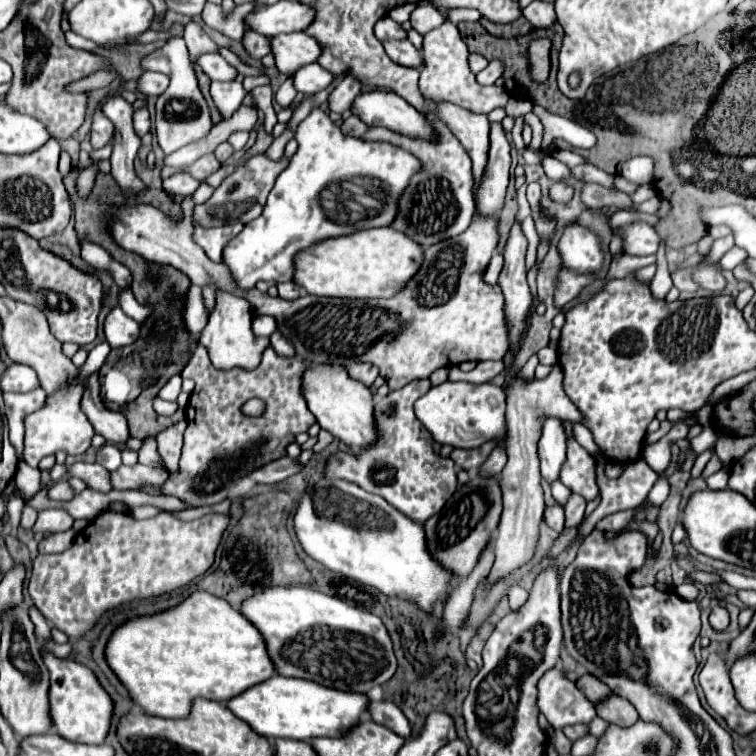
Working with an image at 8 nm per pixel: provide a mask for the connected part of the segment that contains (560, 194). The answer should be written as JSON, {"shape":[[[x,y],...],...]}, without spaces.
{"shape":[[[558,182],[558,184],[554,184],[550,188],[550,198],[552,200],[558,200],[558,202],[568,202],[572,198],[572,192],[574,192],[572,186],[568,186],[564,182]]]}

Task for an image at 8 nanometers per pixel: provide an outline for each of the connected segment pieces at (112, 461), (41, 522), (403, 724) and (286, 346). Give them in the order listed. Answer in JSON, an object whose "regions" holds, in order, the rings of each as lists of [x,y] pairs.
{"regions":[[[[104,444],[102,448],[98,448],[98,456],[96,456],[96,462],[102,464],[106,470],[116,470],[120,468],[122,460],[120,460],[120,446],[114,446],[114,444]]],[[[48,508],[38,514],[38,520],[34,524],[36,532],[62,532],[72,528],[74,518],[64,508]]],[[[370,702],[368,712],[370,712],[374,722],[384,724],[386,728],[400,734],[402,738],[412,736],[412,724],[408,722],[404,712],[396,704],[392,704],[392,702]]],[[[274,332],[270,336],[270,346],[280,354],[280,356],[294,356],[294,346],[280,334],[280,332]]]]}

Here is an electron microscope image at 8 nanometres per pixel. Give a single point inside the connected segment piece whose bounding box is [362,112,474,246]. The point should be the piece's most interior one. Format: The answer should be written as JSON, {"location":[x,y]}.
{"location":[439,203]}

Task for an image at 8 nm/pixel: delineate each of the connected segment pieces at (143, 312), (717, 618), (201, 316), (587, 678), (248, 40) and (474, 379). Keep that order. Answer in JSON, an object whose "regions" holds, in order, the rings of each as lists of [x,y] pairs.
{"regions":[[[[131,288],[121,290],[118,300],[120,300],[120,306],[126,316],[130,316],[136,322],[144,322],[144,318],[148,316],[148,306],[140,306]]],[[[714,606],[708,620],[710,620],[710,626],[712,626],[714,630],[724,630],[724,628],[728,626],[728,612],[726,612],[726,608]]],[[[194,284],[190,286],[186,298],[188,298],[186,300],[186,312],[184,312],[186,328],[190,328],[190,332],[202,332],[206,322],[208,322],[208,316],[206,316],[206,308],[204,308],[202,296],[200,298],[194,296]]],[[[584,674],[582,678],[576,680],[576,686],[584,692],[584,696],[594,704],[594,702],[602,702],[602,698],[610,698],[612,690],[600,682],[598,678],[594,678],[592,674]]],[[[250,32],[242,38],[242,44],[248,52],[248,56],[252,58],[262,58],[266,54],[270,54],[270,38],[262,38],[262,34],[258,32]]],[[[480,362],[470,372],[462,372],[462,370],[458,370],[454,366],[450,370],[450,380],[464,380],[464,382],[472,382],[472,384],[486,384],[494,376],[498,376],[502,370],[504,370],[502,362]]]]}

